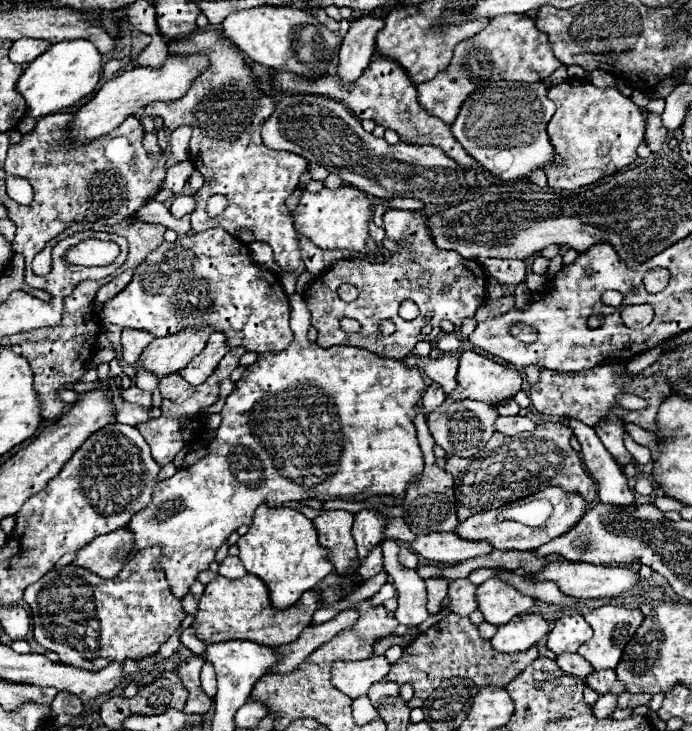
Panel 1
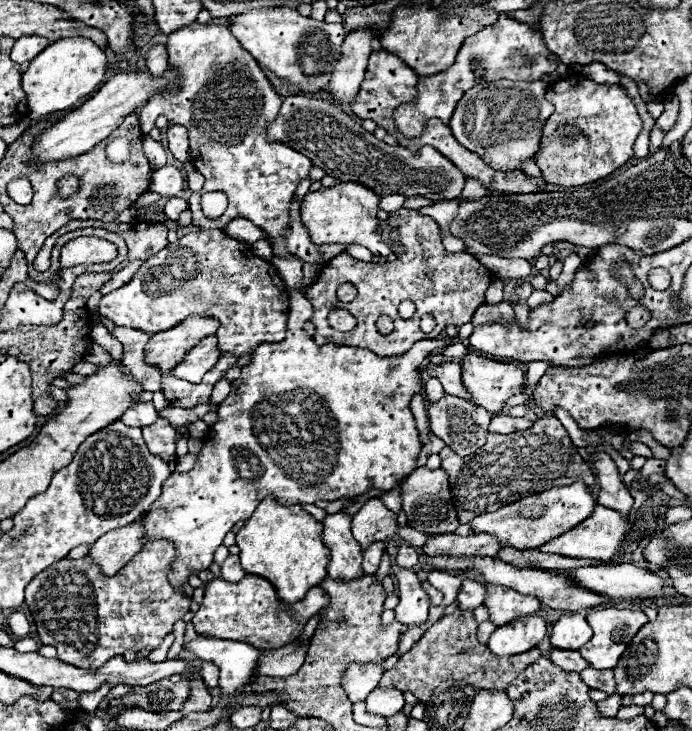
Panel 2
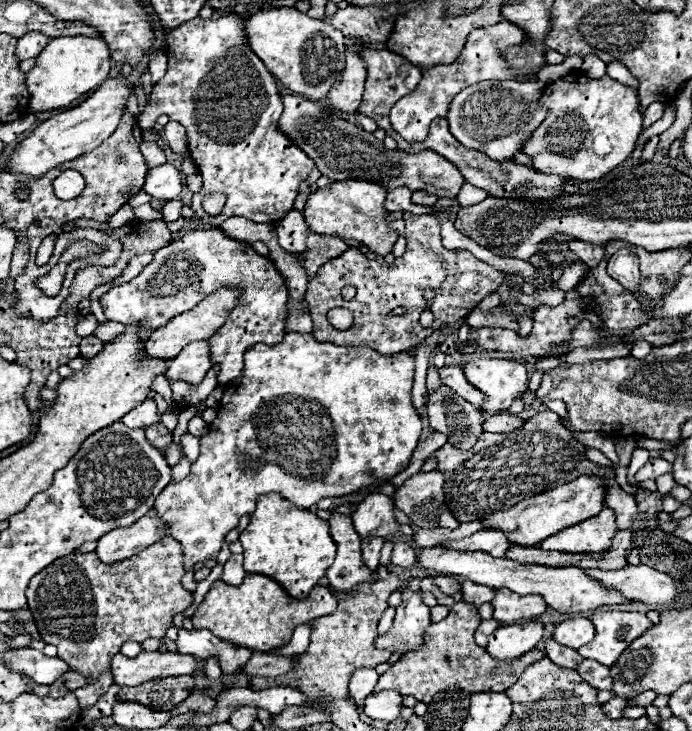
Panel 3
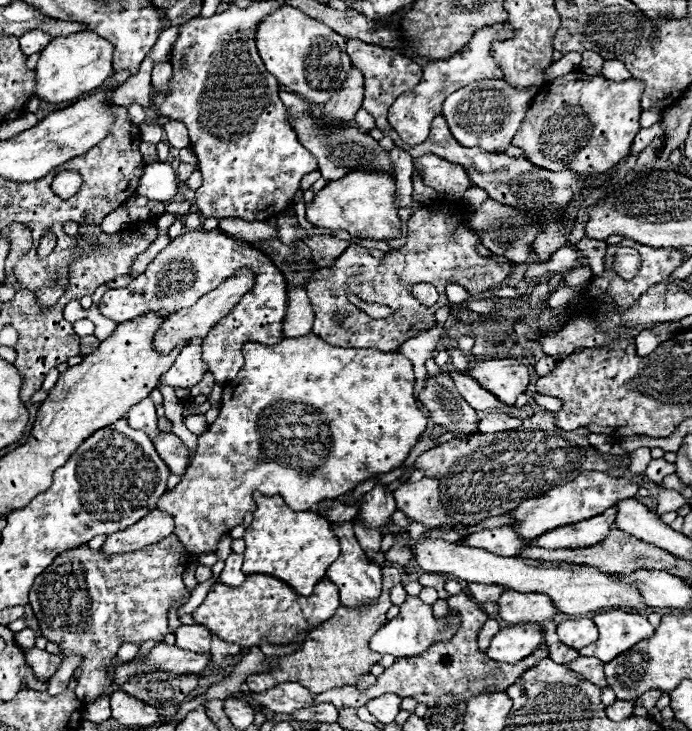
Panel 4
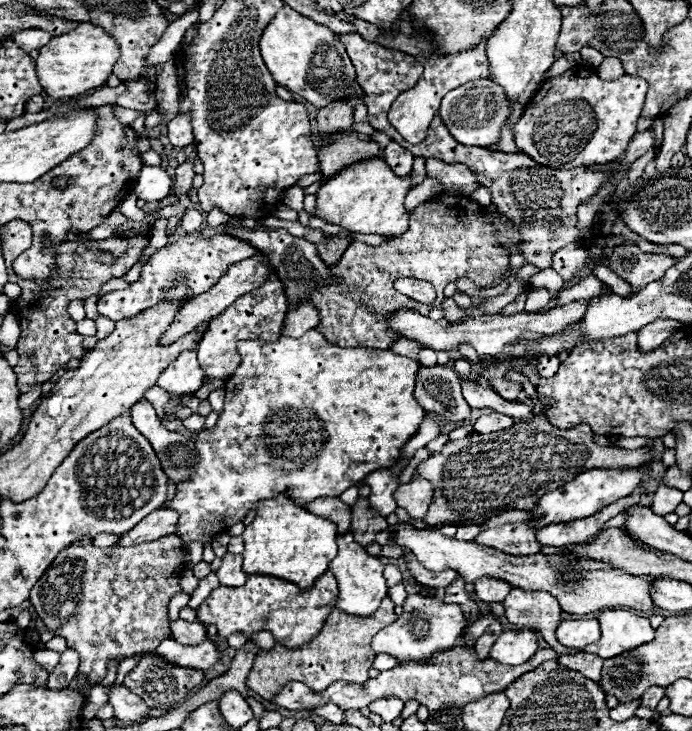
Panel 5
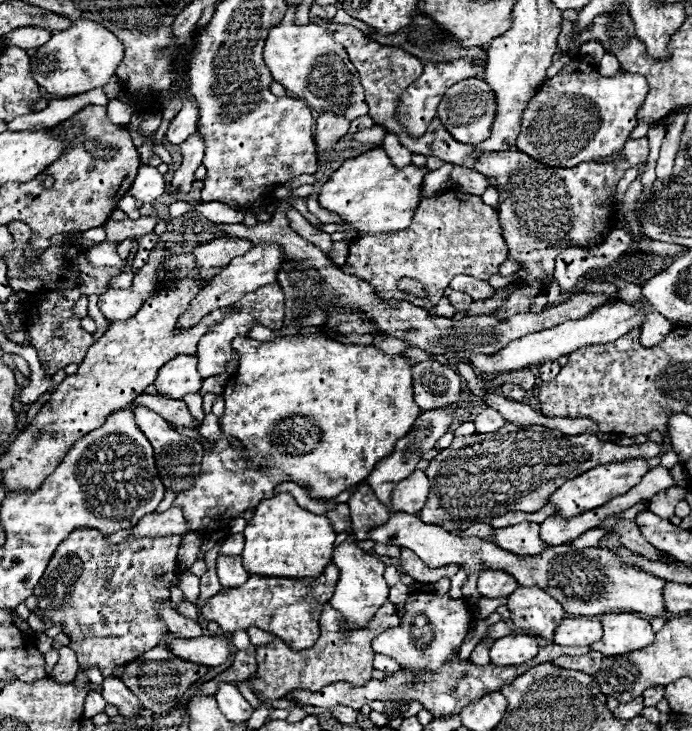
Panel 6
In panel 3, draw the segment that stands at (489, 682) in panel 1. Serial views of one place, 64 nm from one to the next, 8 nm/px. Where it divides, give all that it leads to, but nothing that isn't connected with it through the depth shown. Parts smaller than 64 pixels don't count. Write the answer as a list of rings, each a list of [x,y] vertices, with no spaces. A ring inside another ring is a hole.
[[[462,600],[452,604],[450,614],[442,622],[432,624],[426,630],[426,642],[422,650],[406,652],[396,664],[392,664],[390,670],[380,676],[374,694],[382,690],[396,690],[402,696],[414,696],[418,702],[430,704],[434,694],[450,688],[466,692],[504,692],[520,678],[526,666],[544,658],[540,650],[530,650],[530,654],[524,654],[522,658],[514,658],[510,662],[498,662],[490,658],[490,654],[486,654],[486,650],[474,642],[474,632],[480,622],[482,620],[476,606],[470,606]]]

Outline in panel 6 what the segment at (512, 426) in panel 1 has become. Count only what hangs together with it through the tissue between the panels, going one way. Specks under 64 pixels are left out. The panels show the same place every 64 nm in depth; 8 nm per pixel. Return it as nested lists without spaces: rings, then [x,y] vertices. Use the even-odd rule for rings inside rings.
[[[490,406],[484,408],[484,410],[476,416],[474,422],[476,422],[476,432],[480,432],[480,434],[496,432],[498,428],[502,428],[502,426],[506,424],[506,420],[504,420],[496,410],[490,410]]]

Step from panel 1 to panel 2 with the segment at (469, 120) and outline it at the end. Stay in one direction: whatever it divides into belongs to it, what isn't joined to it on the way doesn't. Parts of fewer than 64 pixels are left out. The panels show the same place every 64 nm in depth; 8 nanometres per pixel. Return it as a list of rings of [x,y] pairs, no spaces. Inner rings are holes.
[[[482,82],[466,90],[450,118],[452,134],[462,146],[476,152],[494,170],[520,170],[520,162],[532,160],[538,152],[540,132],[554,106],[544,98],[544,82]]]

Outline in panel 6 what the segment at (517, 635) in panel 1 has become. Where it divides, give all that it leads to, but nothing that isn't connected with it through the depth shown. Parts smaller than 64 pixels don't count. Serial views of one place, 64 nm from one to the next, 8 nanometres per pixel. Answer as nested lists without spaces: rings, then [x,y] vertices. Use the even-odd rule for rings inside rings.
[[[504,636],[490,646],[490,660],[496,666],[524,664],[538,654],[538,644],[532,636]]]

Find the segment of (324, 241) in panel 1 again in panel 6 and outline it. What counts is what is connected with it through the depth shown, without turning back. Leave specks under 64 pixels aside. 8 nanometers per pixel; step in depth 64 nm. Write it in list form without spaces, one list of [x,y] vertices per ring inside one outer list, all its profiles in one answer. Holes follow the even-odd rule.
[[[382,146],[362,152],[346,160],[322,186],[318,202],[322,208],[338,214],[342,220],[350,222],[354,228],[366,234],[374,232],[398,232],[406,230],[412,216],[420,204],[420,192],[428,168],[418,168],[414,164],[398,170]]]

